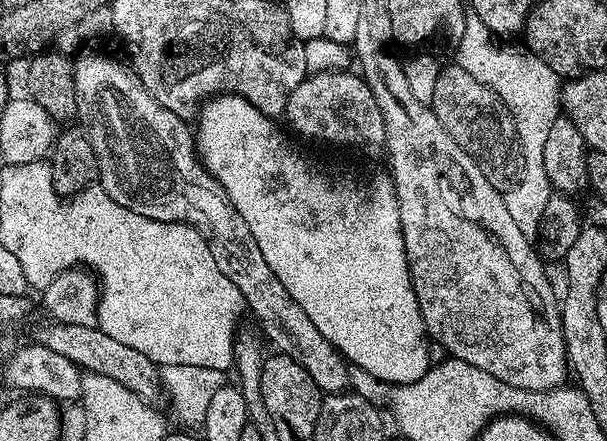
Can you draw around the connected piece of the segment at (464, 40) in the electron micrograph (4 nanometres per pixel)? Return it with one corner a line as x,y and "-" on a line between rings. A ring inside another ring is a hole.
468,17
465,32
457,39
459,58
457,65
465,68
469,76
481,80
509,108
515,121
517,136
521,140
521,152
525,156
523,179
506,191
505,197
509,216
513,216
517,228
525,232
525,236
534,239
539,233
539,224
543,221
543,209
549,204
553,193
549,180
545,176
543,153
545,152
545,139
549,136
549,128
553,128
553,120
561,116
561,79
545,60
526,49
510,50
507,46
498,46
491,42
491,30
480,18

